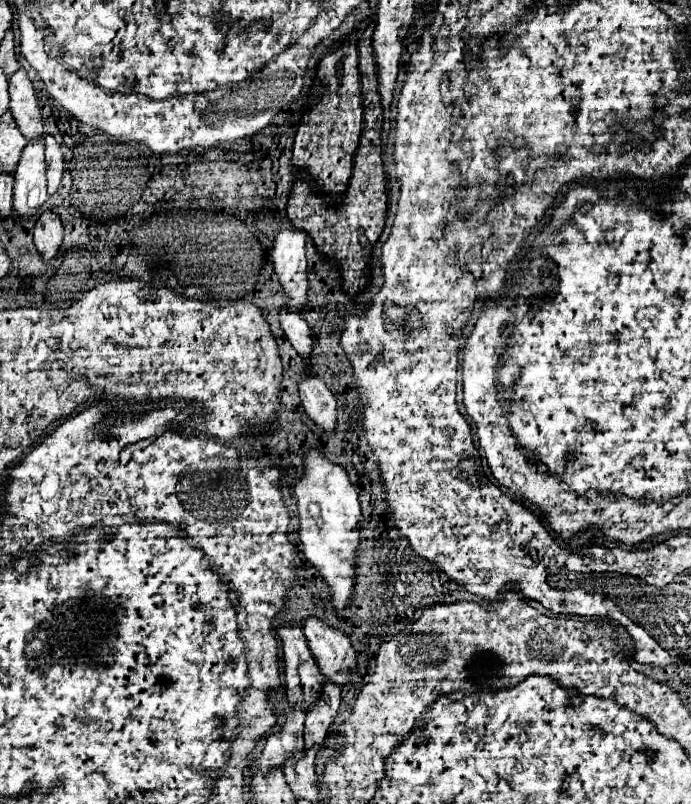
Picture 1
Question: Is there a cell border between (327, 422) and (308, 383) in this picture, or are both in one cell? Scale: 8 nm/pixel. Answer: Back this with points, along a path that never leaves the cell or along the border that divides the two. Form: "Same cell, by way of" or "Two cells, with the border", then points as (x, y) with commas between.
Same cell, by way of (319, 417)

